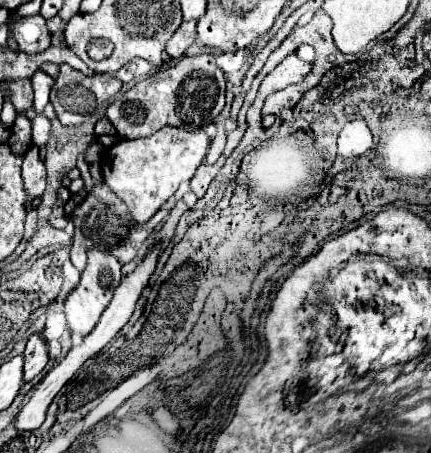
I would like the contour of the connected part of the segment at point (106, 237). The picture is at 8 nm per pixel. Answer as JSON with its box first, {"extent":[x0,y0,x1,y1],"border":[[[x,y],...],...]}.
{"extent":[71,163,175,271],"border":[[[91,163],[89,165],[91,175],[97,179],[97,187],[85,197],[85,201],[75,209],[73,213],[73,223],[75,223],[75,237],[73,237],[73,247],[71,247],[71,263],[83,271],[83,267],[87,265],[87,251],[89,249],[99,249],[99,251],[109,251],[113,257],[119,259],[121,265],[131,263],[139,249],[143,247],[145,239],[155,231],[155,227],[163,221],[163,217],[167,217],[167,213],[171,211],[171,207],[175,205],[175,201],[165,203],[165,207],[153,215],[153,219],[149,219],[145,225],[137,225],[133,223],[127,207],[123,205],[123,201],[111,193],[107,189],[107,185],[103,183],[103,175],[99,169],[99,163]]]}

